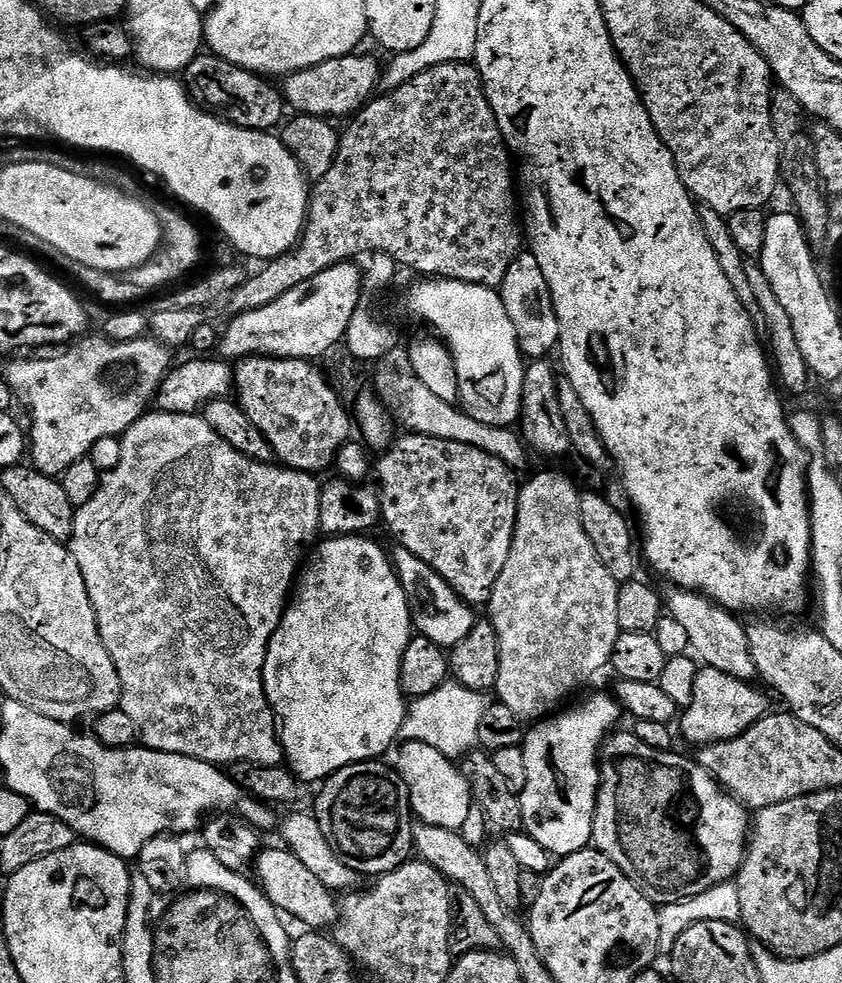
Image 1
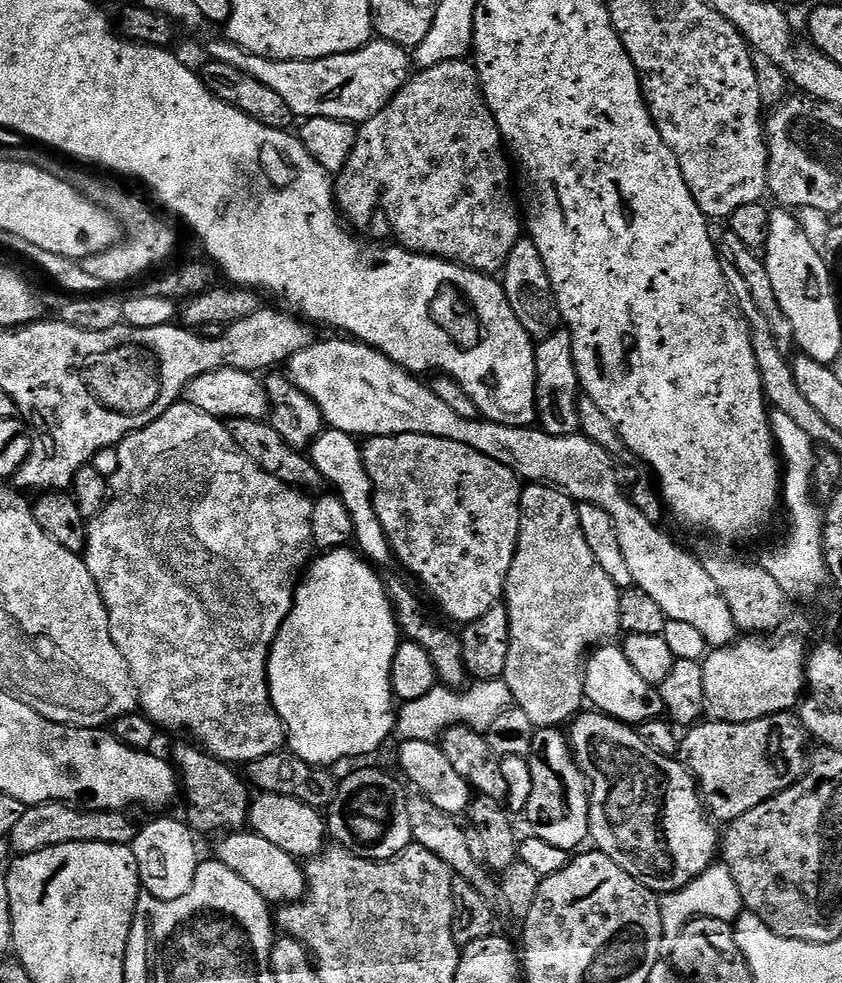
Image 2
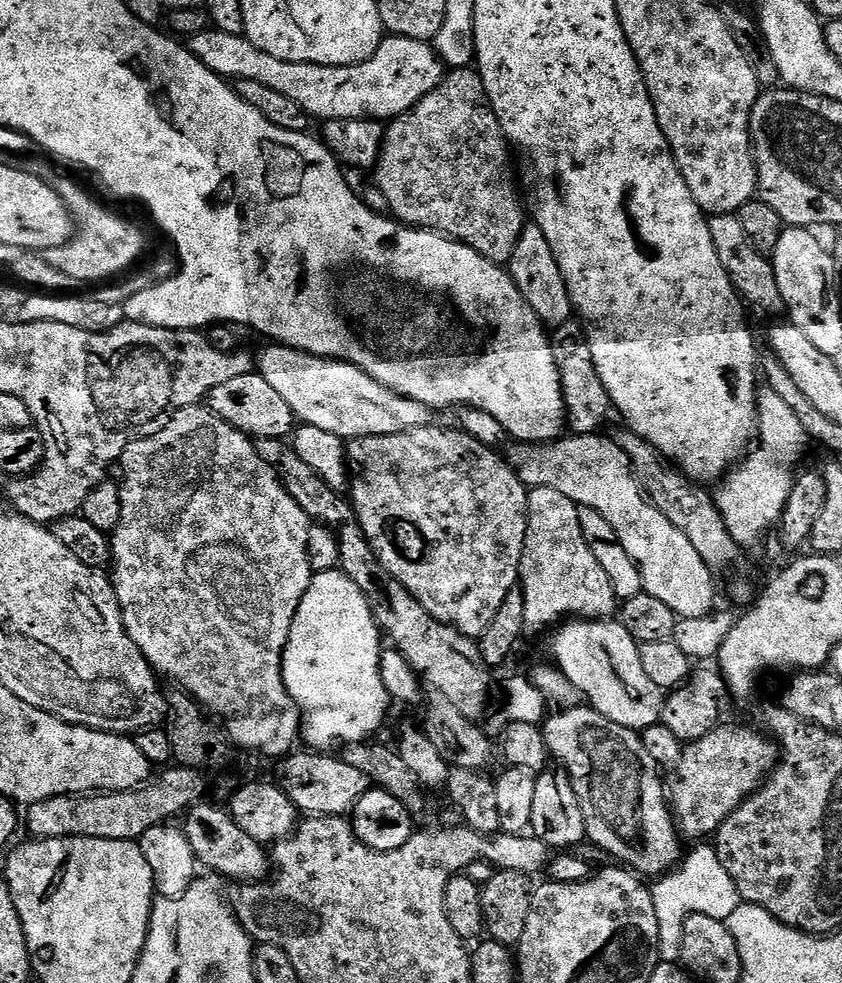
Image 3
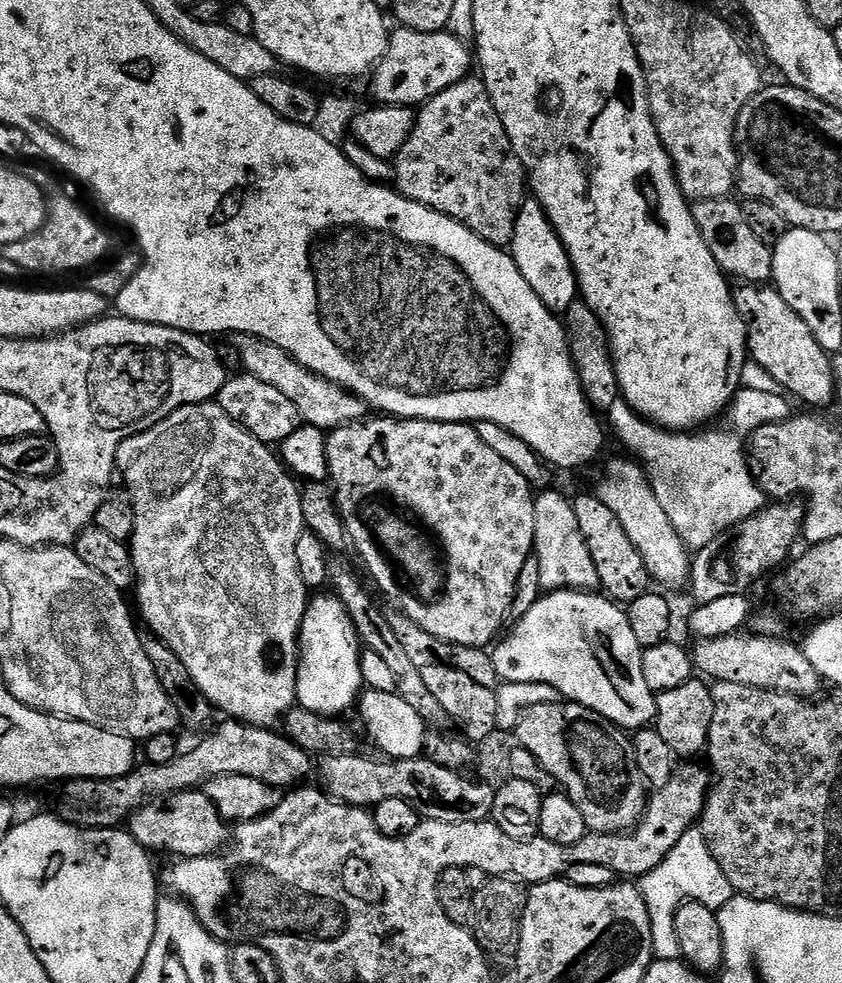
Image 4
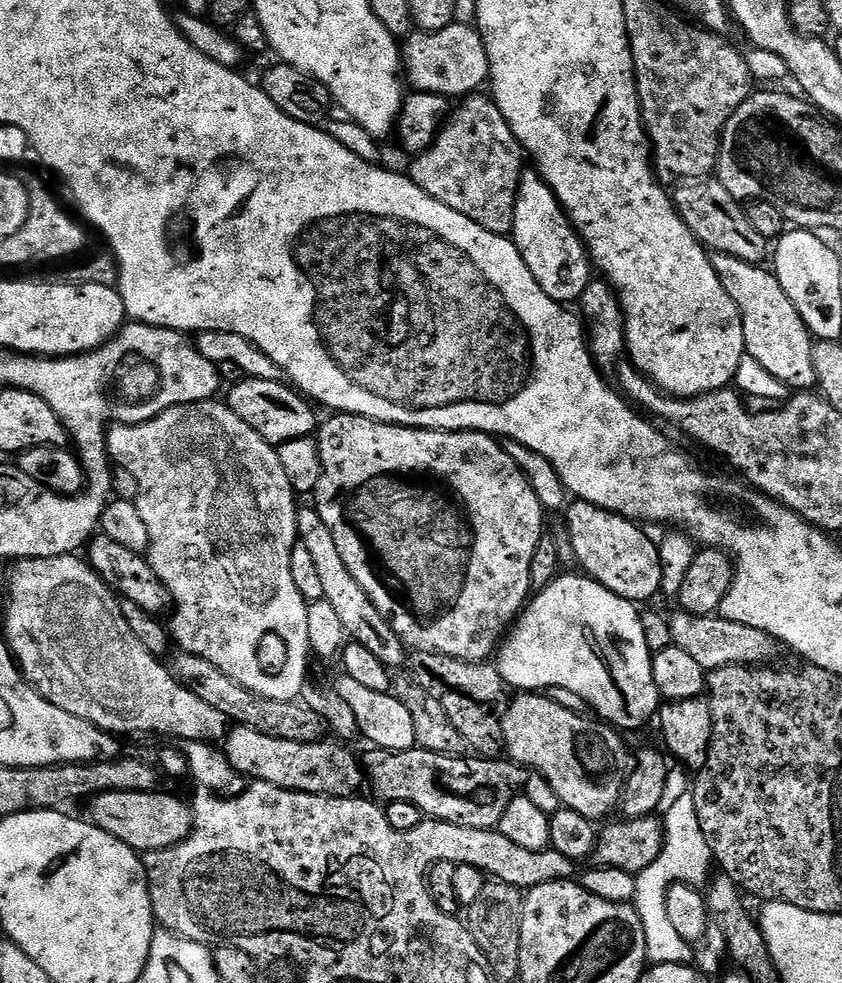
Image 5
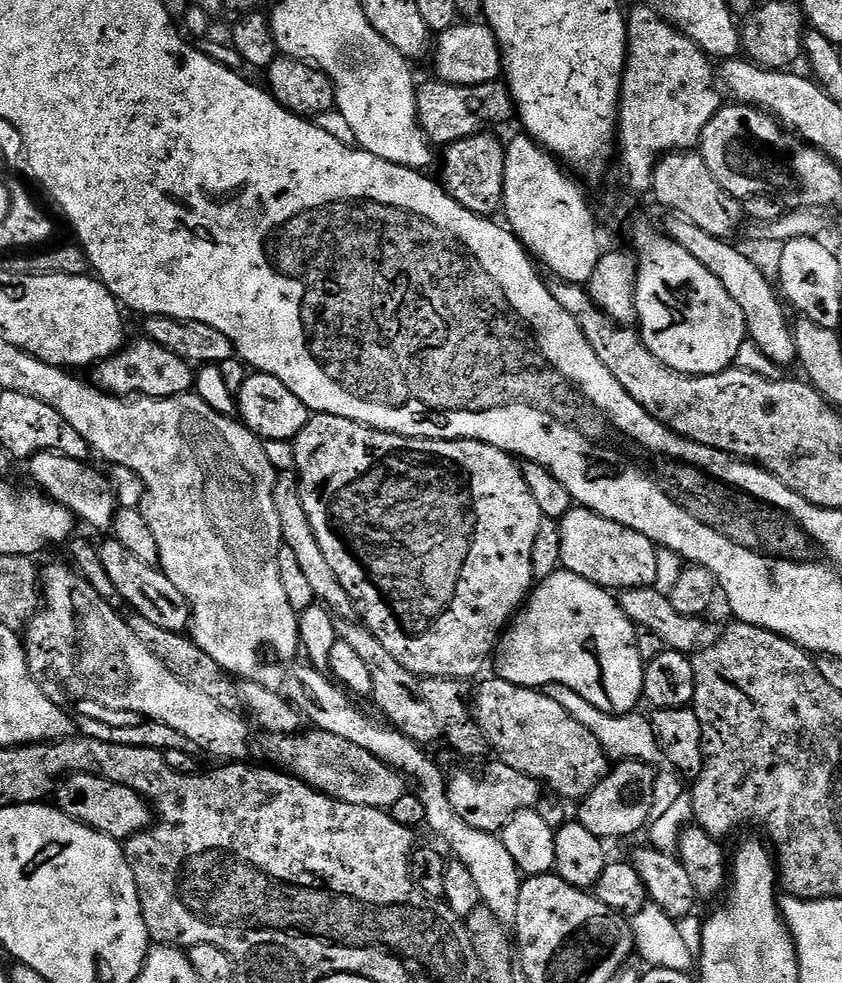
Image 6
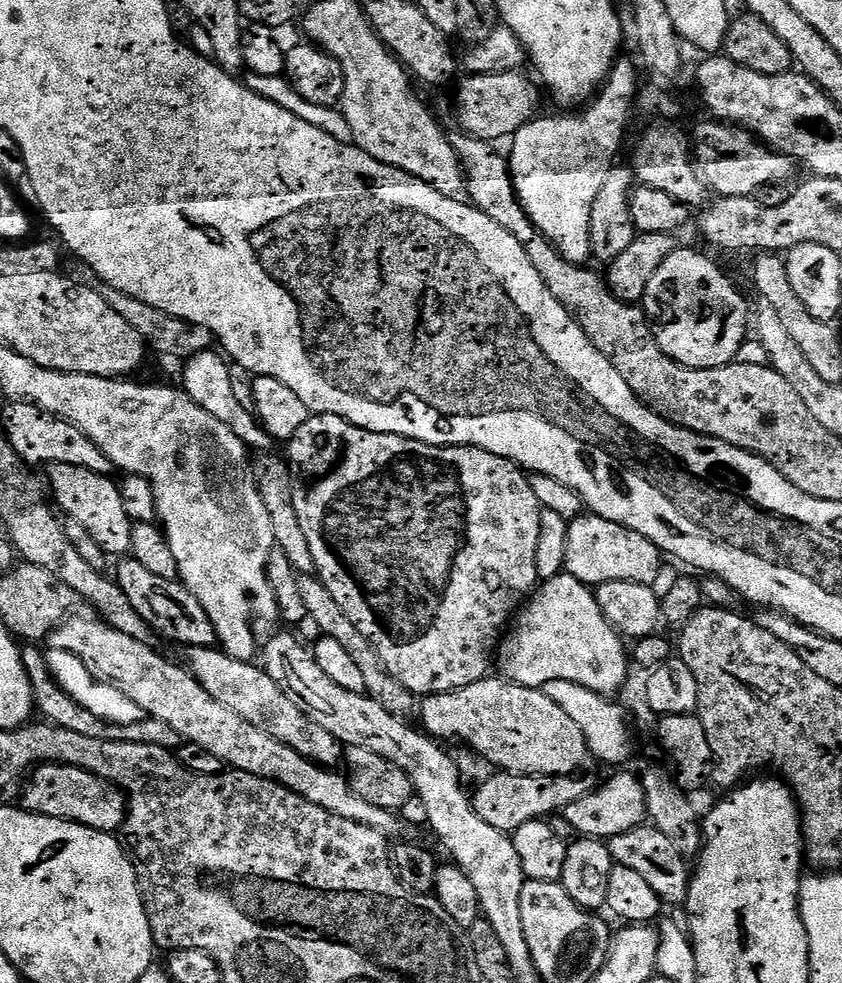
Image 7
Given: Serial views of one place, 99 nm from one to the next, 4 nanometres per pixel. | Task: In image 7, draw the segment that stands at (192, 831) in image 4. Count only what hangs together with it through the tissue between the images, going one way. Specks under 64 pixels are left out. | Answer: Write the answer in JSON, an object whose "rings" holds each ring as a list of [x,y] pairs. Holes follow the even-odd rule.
{"rings":[[[42,764],[33,768],[24,781],[18,804],[25,812],[36,812],[39,816],[58,818],[113,834],[119,833],[128,817],[127,799],[115,784],[69,764]]]}

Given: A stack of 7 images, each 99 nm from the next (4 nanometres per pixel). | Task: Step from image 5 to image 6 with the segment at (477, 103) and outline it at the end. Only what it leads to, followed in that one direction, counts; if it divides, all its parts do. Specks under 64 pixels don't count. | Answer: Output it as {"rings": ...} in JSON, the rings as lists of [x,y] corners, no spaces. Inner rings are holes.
{"rings":[[[480,132],[470,138],[447,145],[444,152],[444,169],[439,179],[442,187],[454,202],[476,216],[495,217],[504,207],[504,171],[506,170],[506,144],[488,132]]]}

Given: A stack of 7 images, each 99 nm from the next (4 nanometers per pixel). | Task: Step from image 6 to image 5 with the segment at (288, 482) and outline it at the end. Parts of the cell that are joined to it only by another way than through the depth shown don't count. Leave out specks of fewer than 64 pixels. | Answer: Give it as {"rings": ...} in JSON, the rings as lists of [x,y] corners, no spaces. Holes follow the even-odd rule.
{"rings":[[[301,507],[296,514],[296,534],[298,542],[306,546],[307,552],[314,557],[314,567],[322,577],[322,594],[324,600],[330,602],[331,608],[335,609],[339,621],[344,627],[344,635],[353,644],[366,646],[366,650],[373,652],[389,670],[395,670],[400,663],[406,660],[406,645],[400,640],[394,630],[390,630],[390,624],[382,614],[378,614],[378,608],[370,602],[370,596],[358,582],[354,582],[354,574],[346,570],[346,562],[342,562],[342,554],[338,554],[338,546],[330,535],[330,529],[326,522],[316,513],[315,507]],[[405,652],[405,656],[404,656]]]}

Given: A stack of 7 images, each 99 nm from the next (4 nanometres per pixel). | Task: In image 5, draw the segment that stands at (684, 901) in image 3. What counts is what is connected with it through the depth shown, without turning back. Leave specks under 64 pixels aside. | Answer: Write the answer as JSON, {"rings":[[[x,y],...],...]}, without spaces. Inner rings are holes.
{"rings":[[[684,790],[670,804],[662,818],[664,826],[664,845],[654,862],[635,875],[635,898],[633,908],[642,922],[646,938],[647,961],[657,964],[689,965],[694,958],[693,945],[688,944],[675,932],[671,919],[667,915],[666,894],[672,884],[686,884],[692,887],[703,887],[709,880],[713,865],[712,851],[706,844],[701,823],[698,820],[697,806],[693,794]]]}

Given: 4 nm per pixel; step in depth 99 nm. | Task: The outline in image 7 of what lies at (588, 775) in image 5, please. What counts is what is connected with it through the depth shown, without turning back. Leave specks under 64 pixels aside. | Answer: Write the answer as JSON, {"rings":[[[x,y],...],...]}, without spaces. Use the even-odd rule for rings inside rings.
{"rings":[[[503,678],[492,679],[479,680],[456,692],[440,692],[436,696],[423,697],[418,708],[419,717],[424,722],[423,731],[441,742],[460,740],[456,742],[473,748],[479,756],[485,756],[492,763],[493,769],[501,772],[513,772],[519,776],[577,775],[583,769],[580,767],[590,760],[587,740],[578,728],[578,723],[541,689],[527,688]]]}

